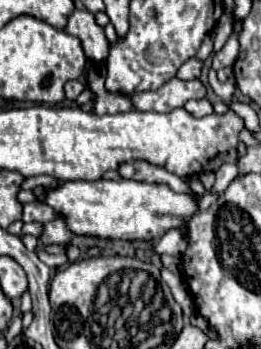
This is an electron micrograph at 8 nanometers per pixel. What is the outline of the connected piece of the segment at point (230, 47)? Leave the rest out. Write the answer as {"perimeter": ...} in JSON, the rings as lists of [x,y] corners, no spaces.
{"perimeter":[[[234,20],[234,32],[232,32],[232,36],[224,44],[224,48],[214,54],[214,64],[212,64],[214,70],[233,66],[238,57],[238,32],[240,32],[240,24]]]}

